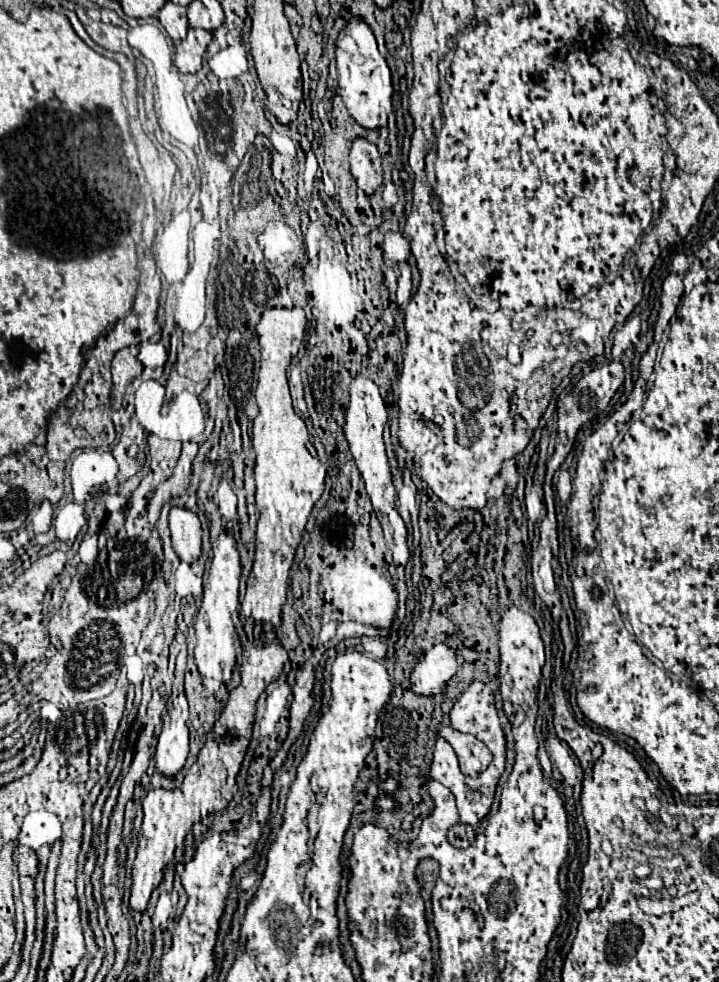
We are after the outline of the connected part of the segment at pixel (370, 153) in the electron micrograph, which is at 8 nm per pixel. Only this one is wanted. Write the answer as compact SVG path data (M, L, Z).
M357 138L353 142L349 162L351 162L351 174L357 180L357 186L367 196L373 196L375 190L383 184L381 156L379 156L377 146L367 142L365 138Z

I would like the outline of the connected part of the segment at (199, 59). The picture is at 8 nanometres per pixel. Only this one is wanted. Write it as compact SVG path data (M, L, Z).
M189 28L187 38L175 48L175 66L179 72L197 74L203 68L203 54L205 54L205 42L199 40L197 32Z

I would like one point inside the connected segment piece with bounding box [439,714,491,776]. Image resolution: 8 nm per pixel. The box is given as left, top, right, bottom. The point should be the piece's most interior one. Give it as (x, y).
(474, 757)

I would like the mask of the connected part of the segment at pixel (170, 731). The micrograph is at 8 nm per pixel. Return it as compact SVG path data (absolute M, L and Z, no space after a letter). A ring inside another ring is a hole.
M179 694L163 720L163 730L159 734L154 754L156 771L163 776L175 776L185 766L189 754L187 720L189 720L187 700L185 694Z

